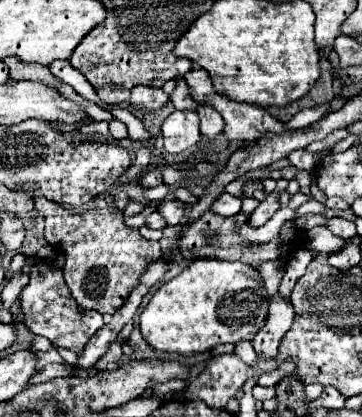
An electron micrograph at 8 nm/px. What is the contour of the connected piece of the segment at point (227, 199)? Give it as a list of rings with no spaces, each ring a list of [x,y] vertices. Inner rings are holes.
[[[224,192],[214,200],[214,206],[210,206],[210,210],[220,214],[220,216],[236,216],[240,212],[240,204],[242,204],[240,198]]]

